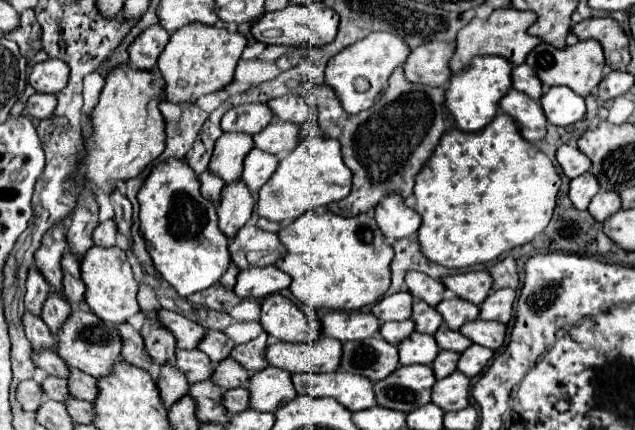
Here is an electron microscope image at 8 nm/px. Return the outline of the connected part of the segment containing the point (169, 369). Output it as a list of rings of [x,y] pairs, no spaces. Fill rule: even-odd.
[[[167,362],[161,366],[161,376],[157,380],[157,386],[159,386],[159,392],[161,392],[161,398],[165,400],[165,406],[169,408],[175,400],[179,400],[181,396],[187,394],[189,390],[189,382],[187,382],[187,376],[175,368],[173,362]]]

